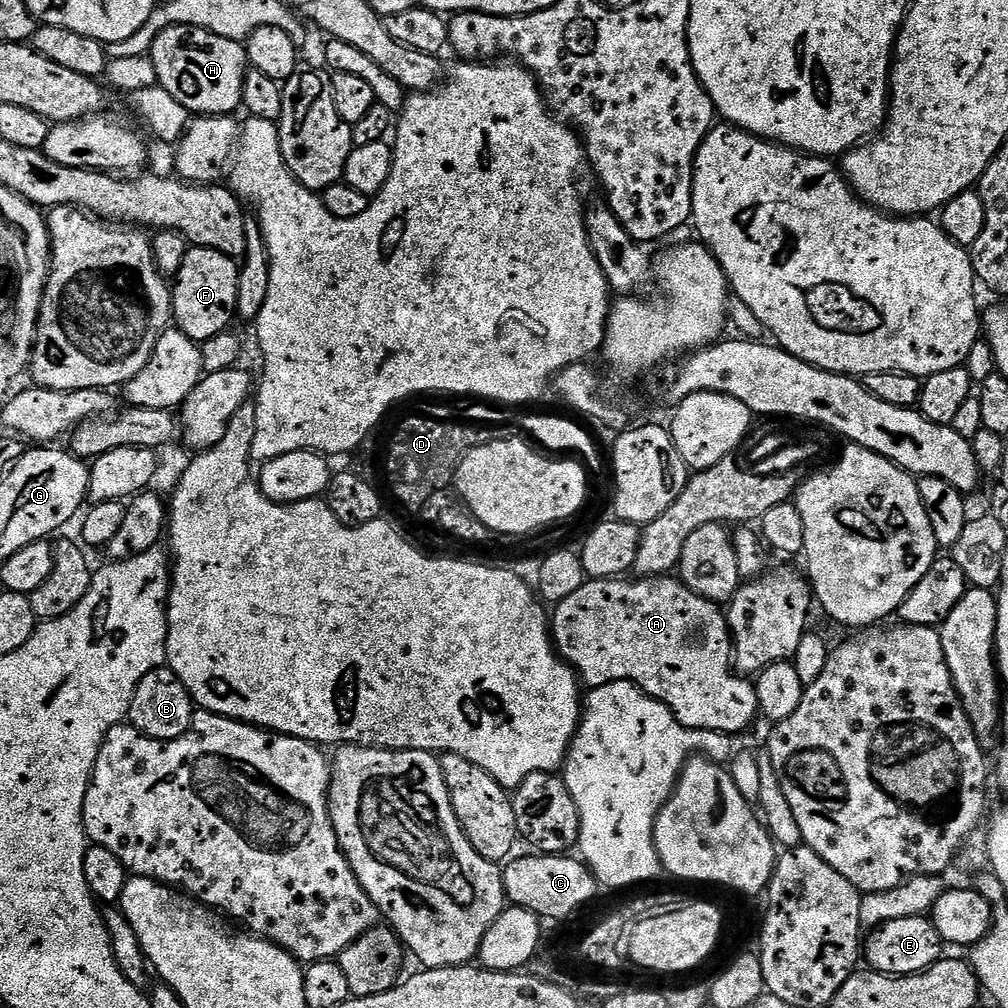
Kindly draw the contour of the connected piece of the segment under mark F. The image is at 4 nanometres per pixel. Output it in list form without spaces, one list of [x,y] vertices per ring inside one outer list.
[[[189,247],[182,266],[176,271],[172,284],[172,319],[175,327],[181,328],[190,339],[203,342],[214,338],[214,334],[229,331],[231,320],[236,316],[236,299],[240,270],[237,261],[231,256],[209,248]]]

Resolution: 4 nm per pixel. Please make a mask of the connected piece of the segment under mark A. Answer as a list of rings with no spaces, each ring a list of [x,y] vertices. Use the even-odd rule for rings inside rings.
[[[669,574],[666,576],[645,576],[643,578],[632,578],[632,581],[628,581],[628,578],[613,578],[610,580],[593,580],[591,578],[585,579],[582,586],[578,586],[578,590],[574,590],[574,594],[570,594],[570,598],[566,598],[561,604],[555,605],[550,612],[550,631],[552,634],[552,642],[556,645],[556,651],[564,657],[572,666],[572,671],[576,673],[577,677],[589,689],[597,688],[598,686],[606,686],[610,682],[618,682],[619,680],[628,680],[631,684],[637,684],[644,693],[648,696],[654,697],[655,700],[660,700],[668,707],[676,716],[676,721],[682,725],[683,728],[701,728],[707,732],[722,732],[725,734],[737,734],[736,732],[744,732],[751,726],[755,720],[758,720],[760,716],[760,707],[758,706],[758,694],[756,693],[755,683],[751,679],[745,678],[743,675],[737,674],[734,671],[734,649],[732,646],[732,631],[728,628],[728,617],[725,609],[719,604],[715,604],[712,600],[708,600],[705,596],[699,596],[698,593],[690,591],[689,588],[684,585],[683,580],[677,578],[675,575]]]

